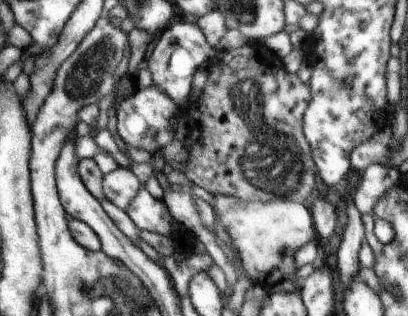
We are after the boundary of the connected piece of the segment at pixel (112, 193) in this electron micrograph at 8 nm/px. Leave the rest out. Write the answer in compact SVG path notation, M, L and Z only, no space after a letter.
M118 167L103 176L103 189L107 200L123 211L128 210L142 187L139 176L128 168Z

